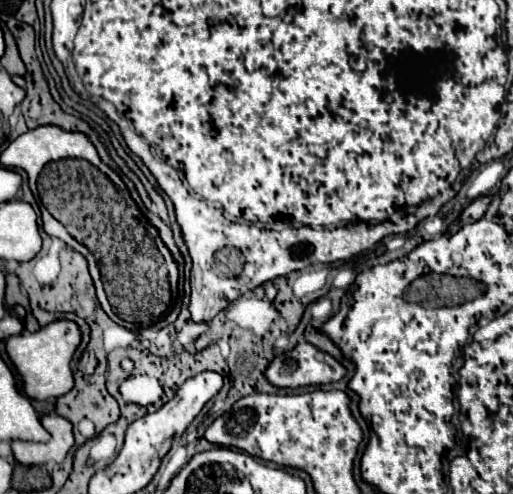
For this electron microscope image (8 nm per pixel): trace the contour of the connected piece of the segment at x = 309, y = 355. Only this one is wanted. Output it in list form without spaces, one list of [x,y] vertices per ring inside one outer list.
[[[300,341],[292,351],[276,355],[264,369],[264,377],[278,389],[298,389],[340,381],[346,369],[328,353]]]

